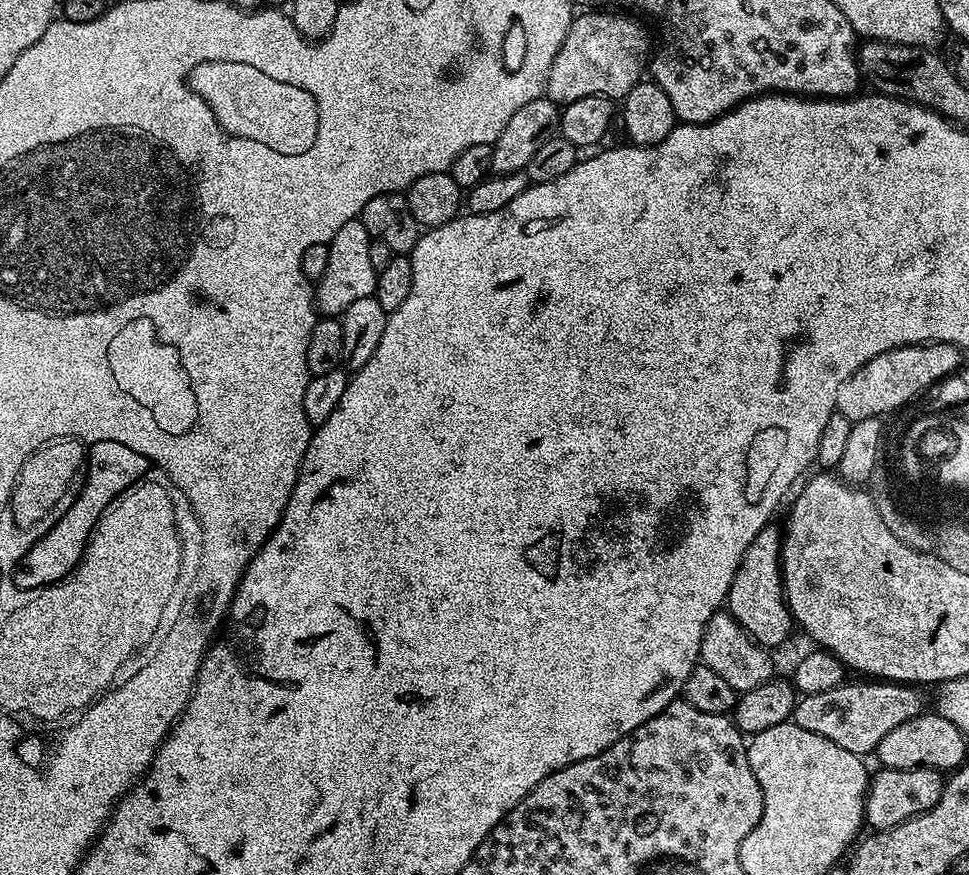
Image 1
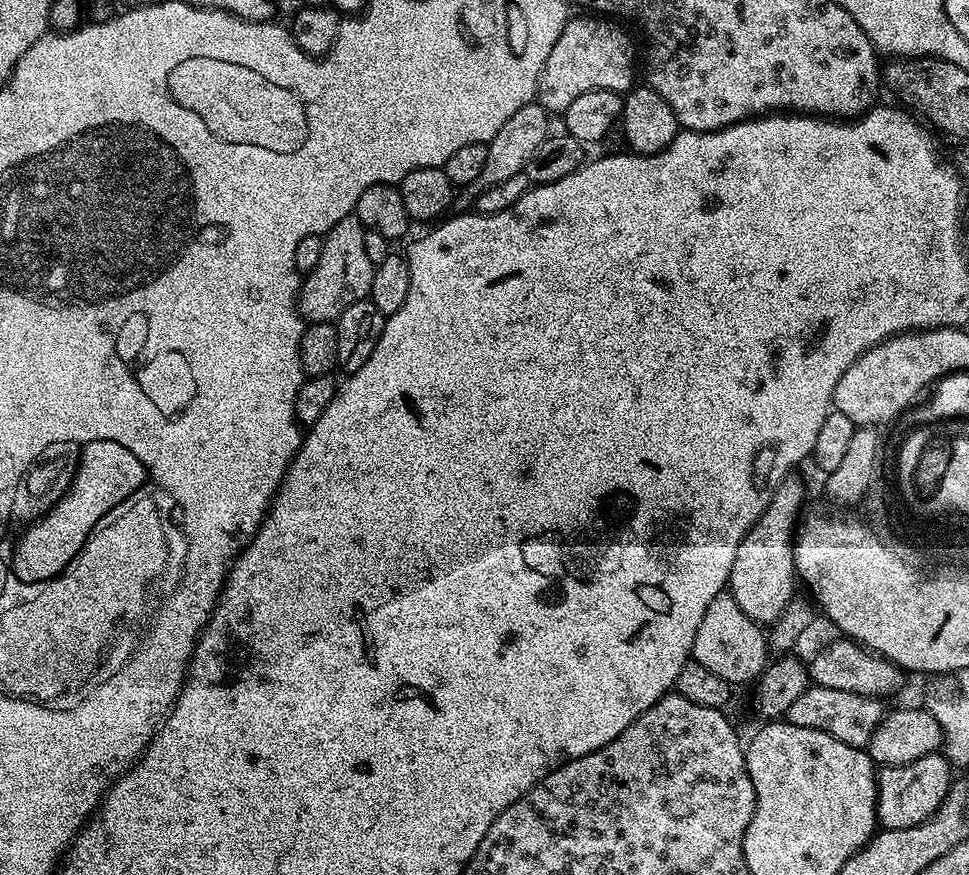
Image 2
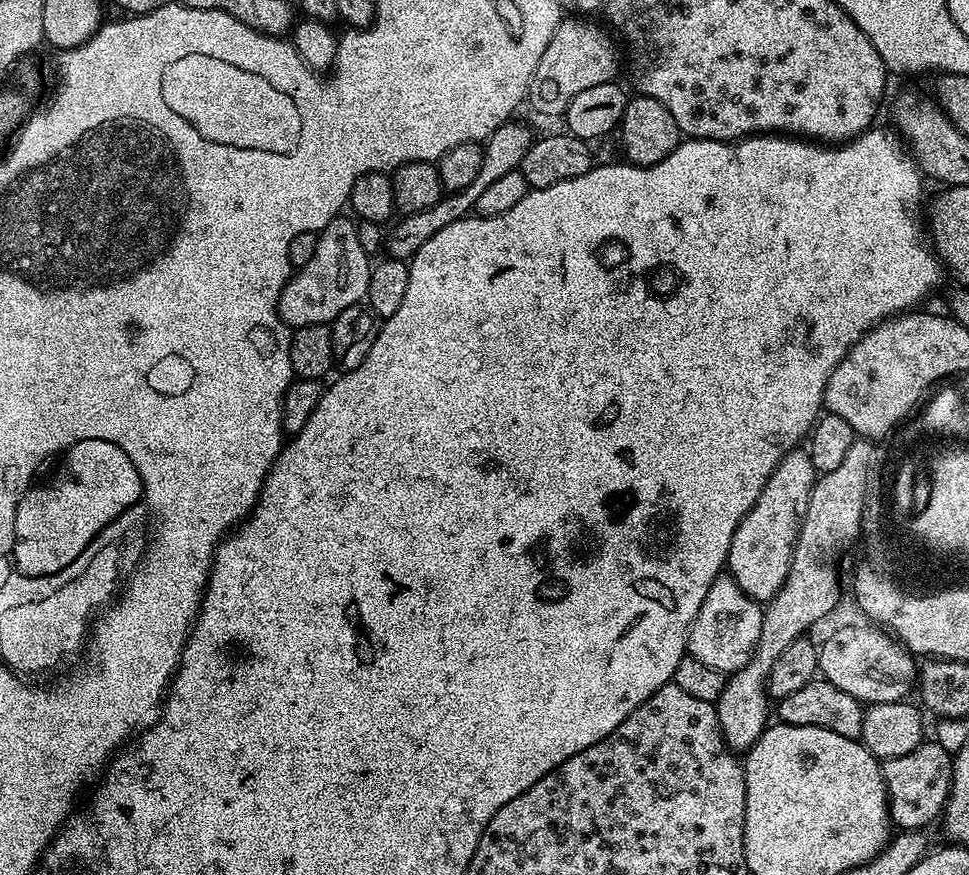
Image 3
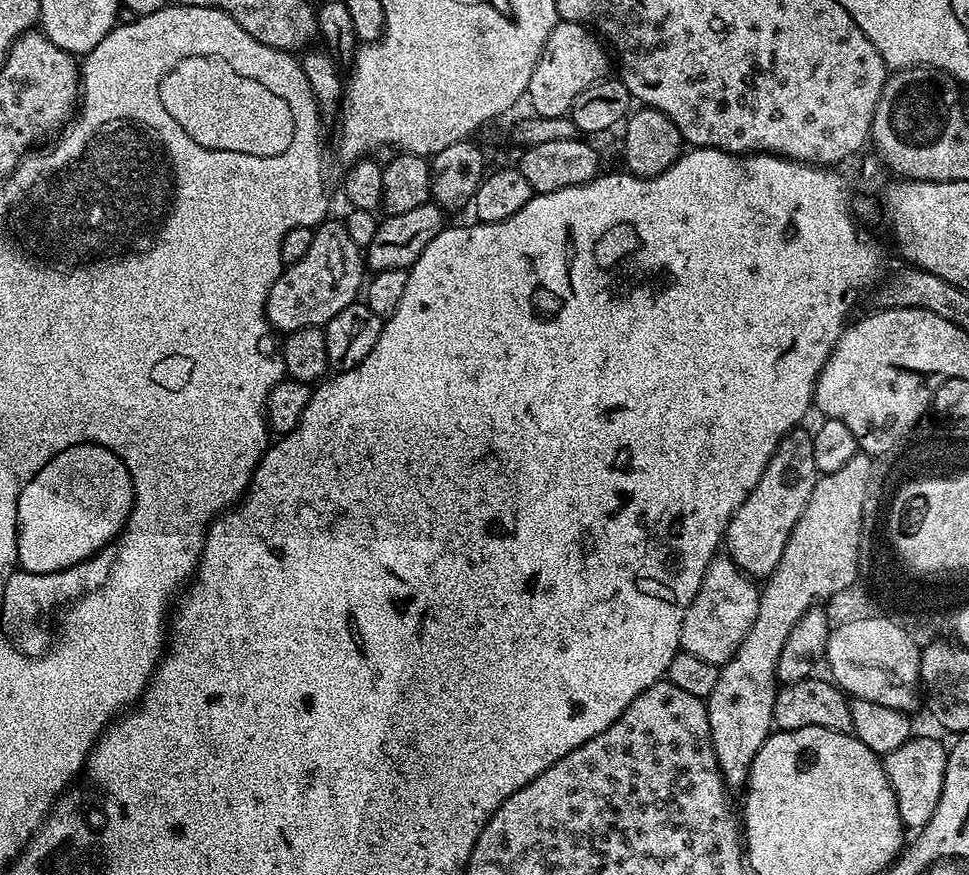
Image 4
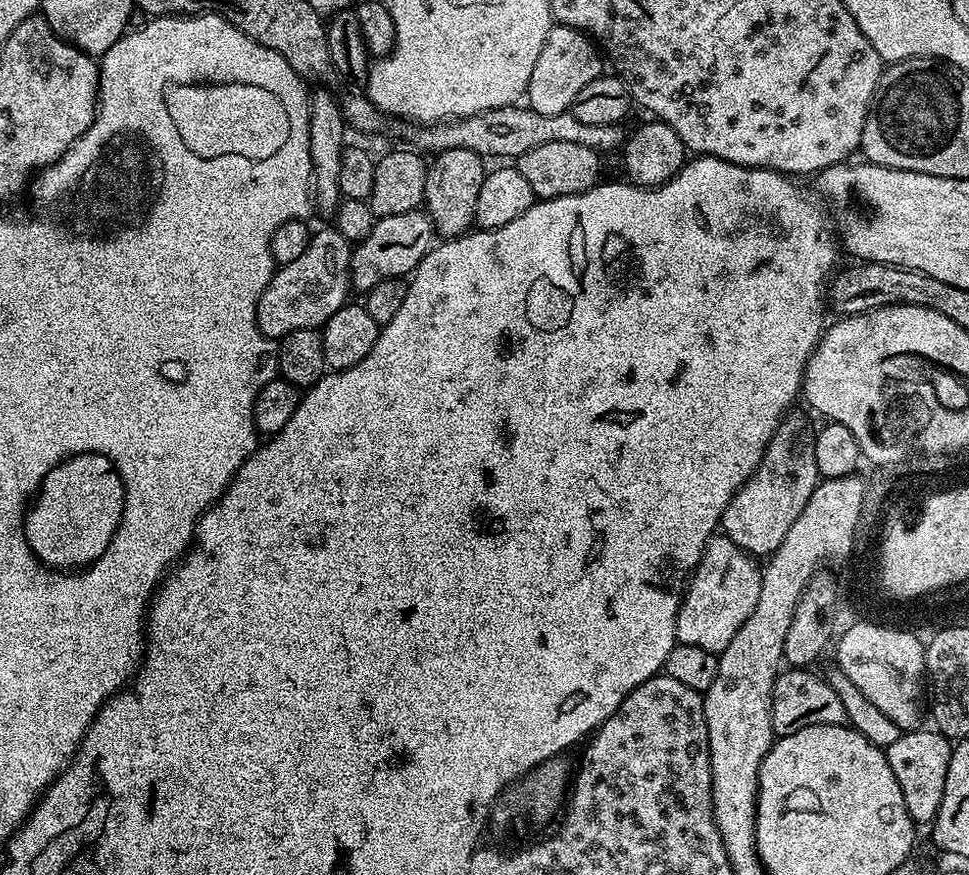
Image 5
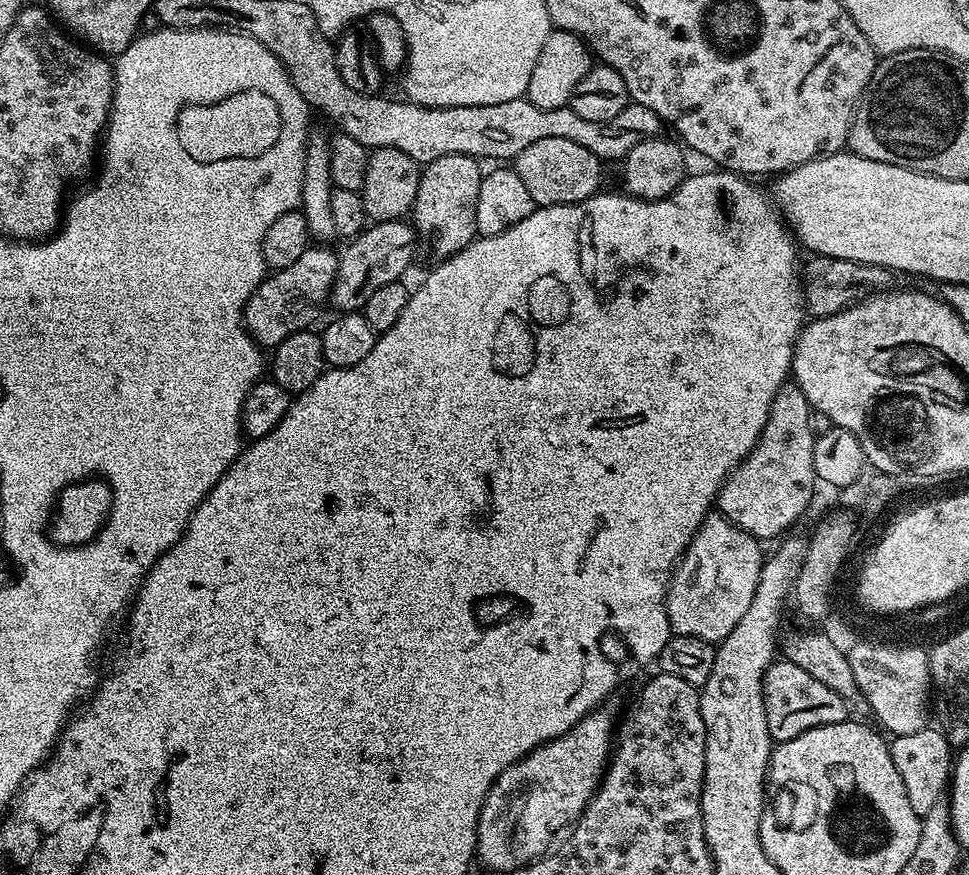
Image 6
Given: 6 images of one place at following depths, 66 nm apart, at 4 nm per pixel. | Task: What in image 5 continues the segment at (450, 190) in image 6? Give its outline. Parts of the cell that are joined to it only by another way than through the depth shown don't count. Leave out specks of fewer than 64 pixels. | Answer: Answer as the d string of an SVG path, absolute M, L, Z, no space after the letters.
M451 148L445 152L435 153L428 164L426 174L426 194L423 207L432 220L432 227L441 237L463 236L473 227L476 219L478 190L486 175L485 157L474 150Z

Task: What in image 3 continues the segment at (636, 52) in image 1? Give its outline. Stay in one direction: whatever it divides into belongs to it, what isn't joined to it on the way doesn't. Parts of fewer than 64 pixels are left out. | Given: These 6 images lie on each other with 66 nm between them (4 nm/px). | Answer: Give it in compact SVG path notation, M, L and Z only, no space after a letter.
M588 18L561 19L558 30L554 30L554 38L542 53L542 62L538 62L538 70L534 70L534 78L528 87L527 99L532 100L532 108L544 116L563 117L570 102L582 90L590 90L590 86L611 84L616 77L616 48L612 40L599 28L599 23Z

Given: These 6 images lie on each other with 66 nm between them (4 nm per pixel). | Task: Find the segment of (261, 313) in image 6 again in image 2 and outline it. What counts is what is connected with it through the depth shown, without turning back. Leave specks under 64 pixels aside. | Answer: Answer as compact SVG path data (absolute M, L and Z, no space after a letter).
M355 214L342 218L324 236L318 266L303 277L298 297L298 311L308 324L330 324L340 317L346 306L365 299L370 290L373 264L366 255L365 229Z

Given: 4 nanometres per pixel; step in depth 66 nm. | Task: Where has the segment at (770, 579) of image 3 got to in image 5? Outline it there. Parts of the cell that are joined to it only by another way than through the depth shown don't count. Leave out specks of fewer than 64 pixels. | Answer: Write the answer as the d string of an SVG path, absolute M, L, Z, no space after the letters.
M803 415L791 416L781 420L778 430L770 438L759 466L754 470L751 478L736 491L734 498L730 498L720 519L723 535L731 538L743 552L747 552L753 558L767 558L774 550L778 550L778 546L782 546L782 538L786 538L786 530L794 526L798 514L802 514L806 502L810 502L810 494L814 494L817 484L822 479L818 462L814 462L814 439L810 435L809 425Z

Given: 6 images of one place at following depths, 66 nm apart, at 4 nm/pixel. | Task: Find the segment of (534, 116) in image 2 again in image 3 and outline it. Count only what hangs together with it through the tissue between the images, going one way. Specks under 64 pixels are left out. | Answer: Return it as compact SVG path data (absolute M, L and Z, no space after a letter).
M513 118L507 124L498 126L498 130L494 130L494 134L488 136L483 145L482 166L476 177L471 180L470 186L466 186L461 192L445 195L433 208L407 213L403 218L400 218L404 220L398 221L399 219L397 219L395 221L395 224L397 223L396 229L390 232L386 240L386 252L389 257L407 261L419 248L426 246L426 242L430 242L430 238L434 238L434 234L438 234L438 230L443 230L445 226L450 226L450 222L458 222L462 217L469 215L475 209L478 197L497 178L503 178L505 174L519 169L522 158L526 158L526 150L530 150L534 133L526 125L519 124L518 121L519 119Z

